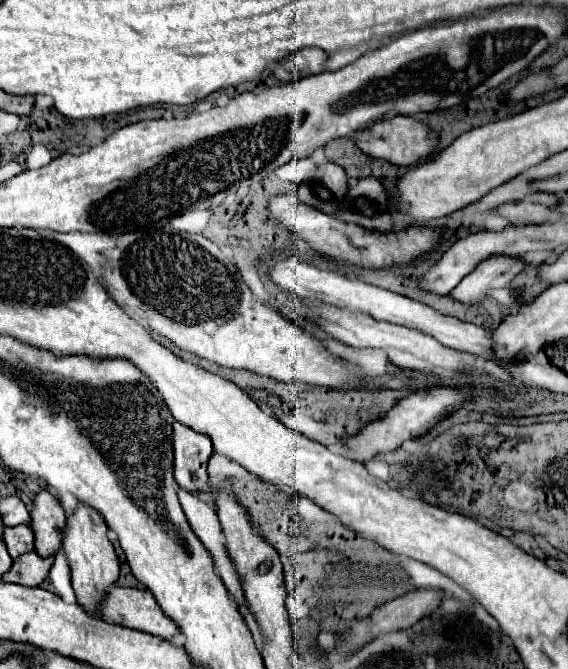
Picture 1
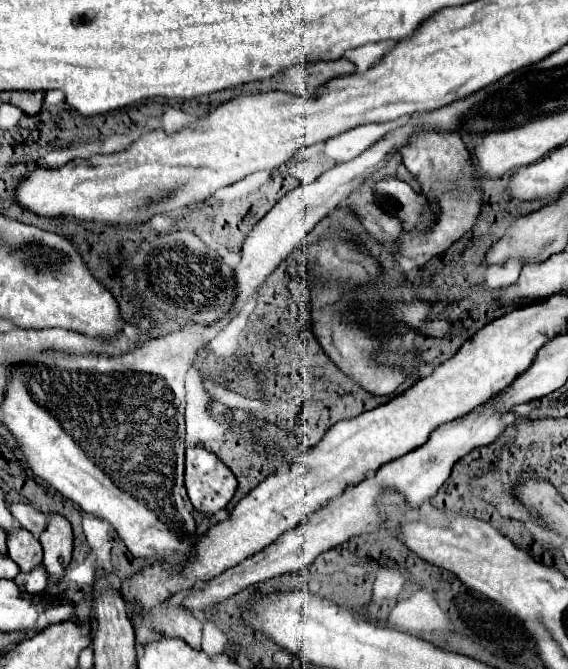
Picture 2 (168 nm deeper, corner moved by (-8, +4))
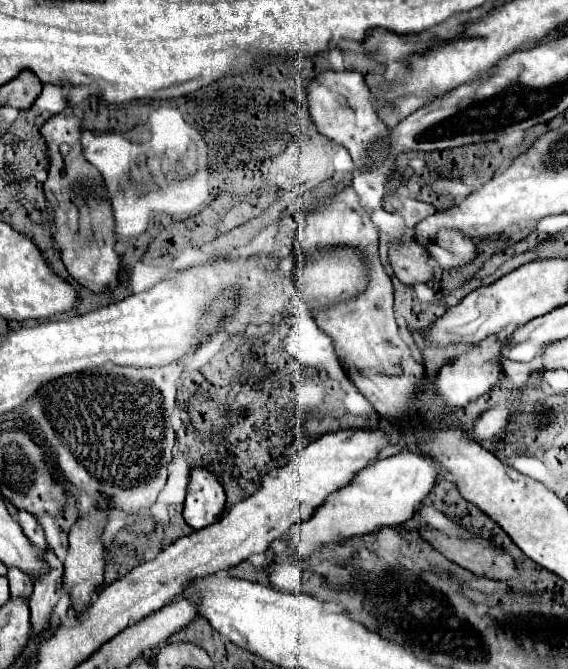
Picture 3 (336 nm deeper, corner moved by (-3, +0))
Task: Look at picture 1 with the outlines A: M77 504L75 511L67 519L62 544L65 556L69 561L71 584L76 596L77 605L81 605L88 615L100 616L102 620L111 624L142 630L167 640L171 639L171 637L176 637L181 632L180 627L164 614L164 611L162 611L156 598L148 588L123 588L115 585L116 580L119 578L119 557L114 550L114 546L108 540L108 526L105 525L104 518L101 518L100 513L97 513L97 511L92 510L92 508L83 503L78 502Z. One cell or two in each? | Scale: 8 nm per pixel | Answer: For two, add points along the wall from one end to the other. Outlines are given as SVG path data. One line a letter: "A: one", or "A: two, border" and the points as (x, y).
A: two, border (114, 584), (105, 591), (104, 599), (98, 609), (99, 615)

